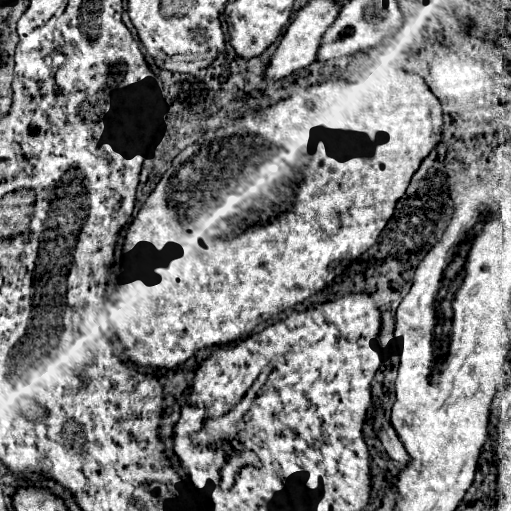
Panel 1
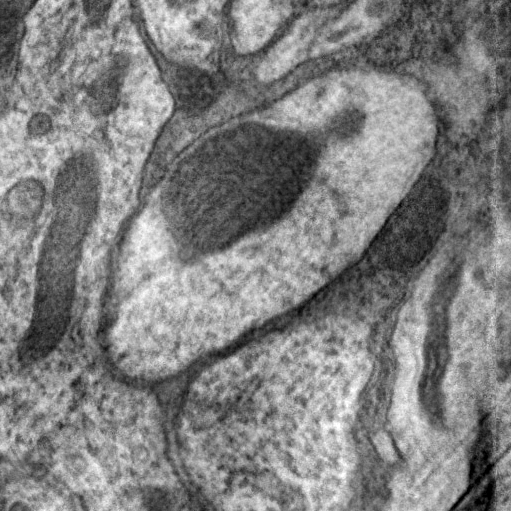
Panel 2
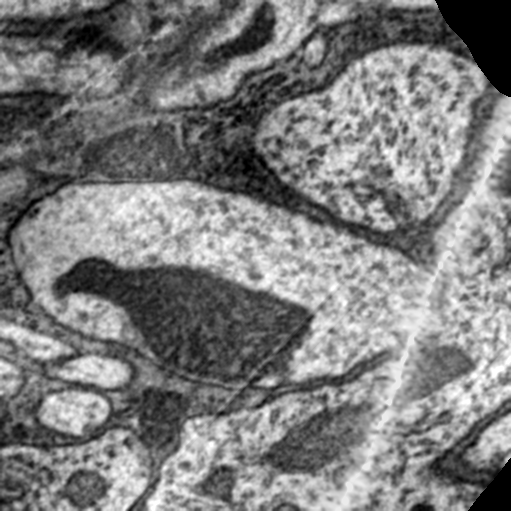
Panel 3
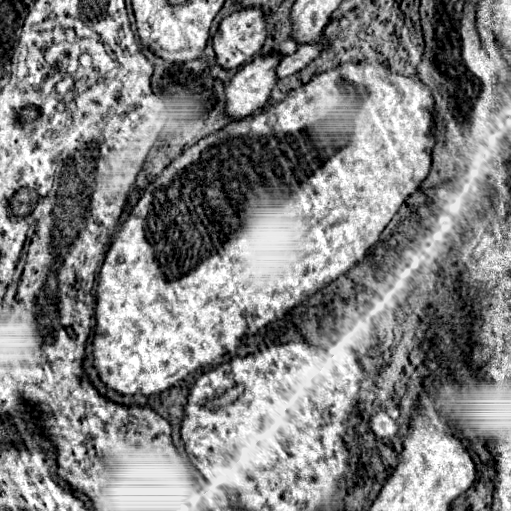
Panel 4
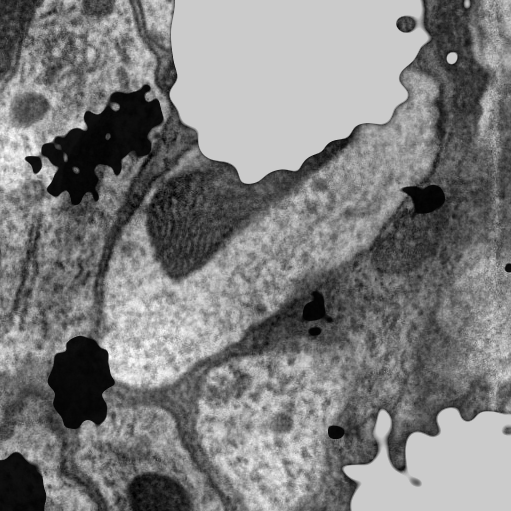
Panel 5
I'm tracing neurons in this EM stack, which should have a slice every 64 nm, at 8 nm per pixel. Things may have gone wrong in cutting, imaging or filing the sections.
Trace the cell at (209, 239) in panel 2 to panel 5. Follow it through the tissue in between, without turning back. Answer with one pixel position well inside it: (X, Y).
(222, 242)

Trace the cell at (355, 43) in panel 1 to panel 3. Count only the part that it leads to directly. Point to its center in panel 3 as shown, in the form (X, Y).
(43, 347)

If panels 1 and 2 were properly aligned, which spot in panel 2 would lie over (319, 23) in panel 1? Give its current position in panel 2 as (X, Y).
(325, 17)

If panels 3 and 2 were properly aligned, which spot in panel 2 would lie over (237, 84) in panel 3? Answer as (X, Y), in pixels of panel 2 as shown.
(404, 356)

